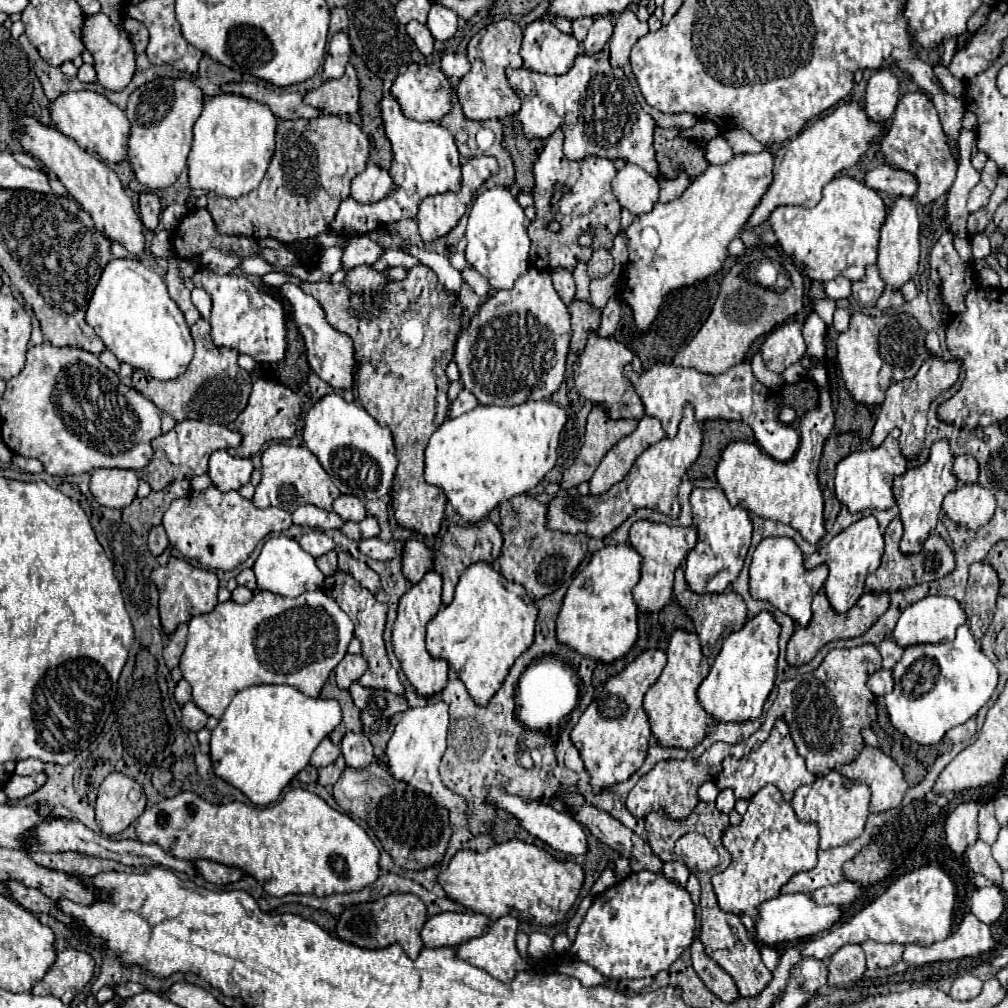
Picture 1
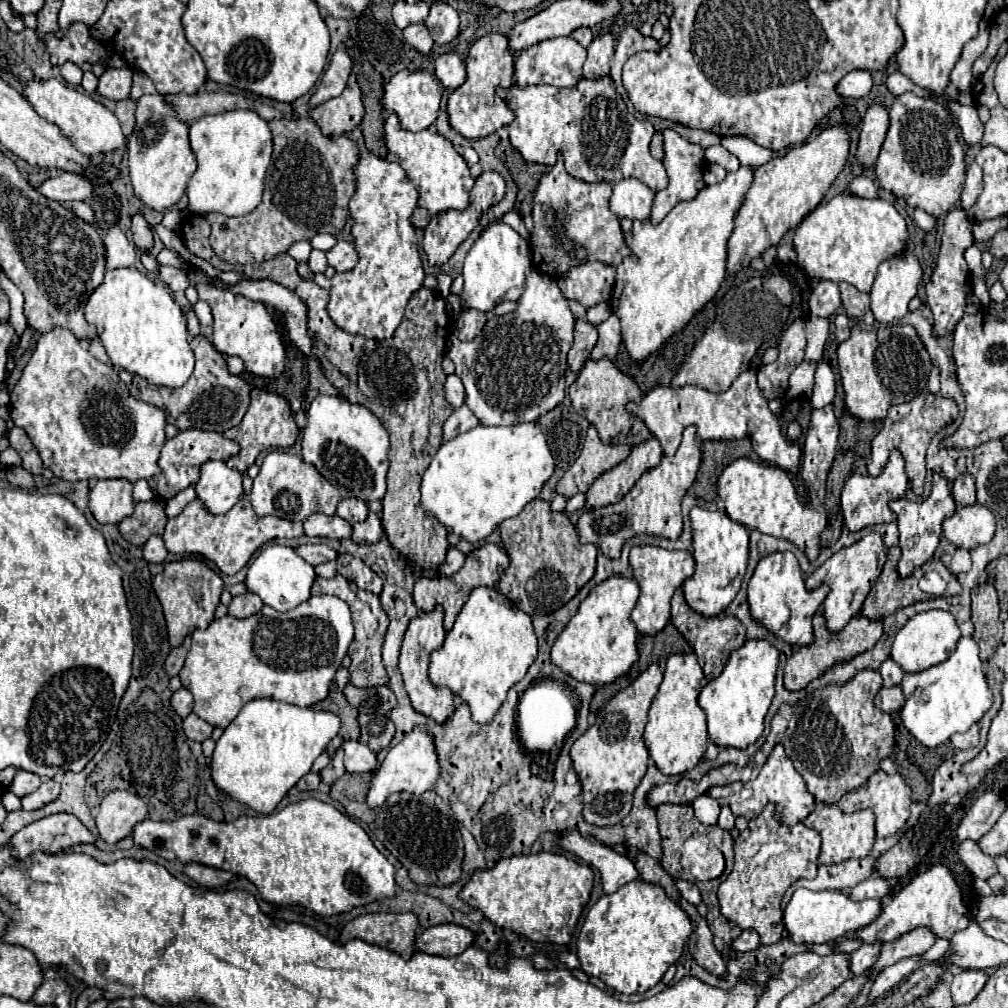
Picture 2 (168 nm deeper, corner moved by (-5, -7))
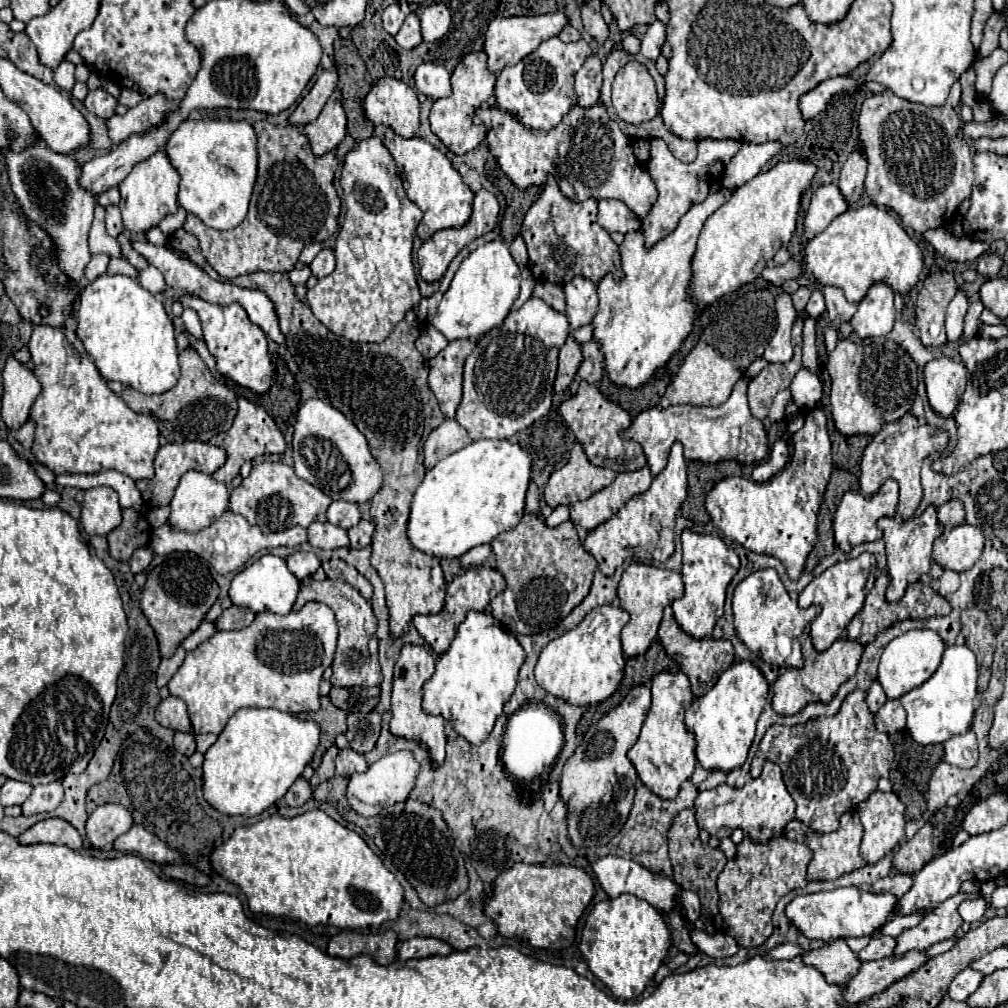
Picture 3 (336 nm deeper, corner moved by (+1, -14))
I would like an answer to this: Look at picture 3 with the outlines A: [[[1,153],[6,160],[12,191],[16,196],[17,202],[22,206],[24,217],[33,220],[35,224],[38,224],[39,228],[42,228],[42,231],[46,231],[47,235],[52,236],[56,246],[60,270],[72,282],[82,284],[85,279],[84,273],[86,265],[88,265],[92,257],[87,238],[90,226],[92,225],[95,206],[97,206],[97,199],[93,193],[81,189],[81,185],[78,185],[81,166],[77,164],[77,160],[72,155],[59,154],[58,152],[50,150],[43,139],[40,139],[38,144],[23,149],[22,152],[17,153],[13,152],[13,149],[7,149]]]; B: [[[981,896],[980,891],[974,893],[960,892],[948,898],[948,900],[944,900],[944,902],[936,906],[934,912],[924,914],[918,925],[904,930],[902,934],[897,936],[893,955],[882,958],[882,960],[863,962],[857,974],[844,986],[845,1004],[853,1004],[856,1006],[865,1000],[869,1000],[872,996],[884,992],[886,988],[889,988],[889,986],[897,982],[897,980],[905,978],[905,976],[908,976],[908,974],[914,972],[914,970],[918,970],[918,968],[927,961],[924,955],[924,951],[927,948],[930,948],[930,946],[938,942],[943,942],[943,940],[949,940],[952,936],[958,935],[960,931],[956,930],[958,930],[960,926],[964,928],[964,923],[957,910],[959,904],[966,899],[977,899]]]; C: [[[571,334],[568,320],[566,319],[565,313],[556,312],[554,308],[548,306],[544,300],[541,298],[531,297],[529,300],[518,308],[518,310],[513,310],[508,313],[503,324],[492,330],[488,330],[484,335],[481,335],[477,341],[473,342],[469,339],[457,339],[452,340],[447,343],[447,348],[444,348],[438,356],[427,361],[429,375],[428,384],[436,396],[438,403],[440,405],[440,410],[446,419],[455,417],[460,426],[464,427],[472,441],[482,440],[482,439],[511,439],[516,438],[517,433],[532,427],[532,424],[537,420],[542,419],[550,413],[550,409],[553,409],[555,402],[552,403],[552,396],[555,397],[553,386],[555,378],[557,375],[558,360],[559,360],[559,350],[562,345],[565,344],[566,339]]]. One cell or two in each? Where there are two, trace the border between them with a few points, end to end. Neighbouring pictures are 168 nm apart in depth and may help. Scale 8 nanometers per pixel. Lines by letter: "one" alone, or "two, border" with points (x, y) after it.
A: one
B: two, border (923, 951), (911, 950), (899, 955), (892, 955)
C: two, border (474, 342), (471, 352), (463, 363), (462, 394), (455, 416)

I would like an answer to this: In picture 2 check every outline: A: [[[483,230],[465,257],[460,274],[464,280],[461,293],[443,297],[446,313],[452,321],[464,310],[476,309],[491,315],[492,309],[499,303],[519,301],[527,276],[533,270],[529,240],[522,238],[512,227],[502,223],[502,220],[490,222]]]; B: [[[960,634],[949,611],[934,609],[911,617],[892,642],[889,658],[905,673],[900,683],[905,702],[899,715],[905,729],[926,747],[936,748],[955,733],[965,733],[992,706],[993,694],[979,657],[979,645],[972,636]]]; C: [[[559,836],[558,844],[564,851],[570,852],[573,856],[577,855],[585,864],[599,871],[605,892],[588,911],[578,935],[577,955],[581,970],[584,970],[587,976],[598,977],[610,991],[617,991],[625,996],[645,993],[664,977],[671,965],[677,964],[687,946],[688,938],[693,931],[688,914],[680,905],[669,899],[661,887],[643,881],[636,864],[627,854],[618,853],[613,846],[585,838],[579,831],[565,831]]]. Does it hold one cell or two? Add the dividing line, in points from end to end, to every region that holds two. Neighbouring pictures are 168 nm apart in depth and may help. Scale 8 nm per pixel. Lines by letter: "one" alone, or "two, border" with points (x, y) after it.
A: one
B: two, border (960, 635), (956, 641), (955, 648), (944, 660), (919, 672), (907, 672), (905, 674)
C: two, border (639, 878), (630, 880), (614, 892), (605, 894)

